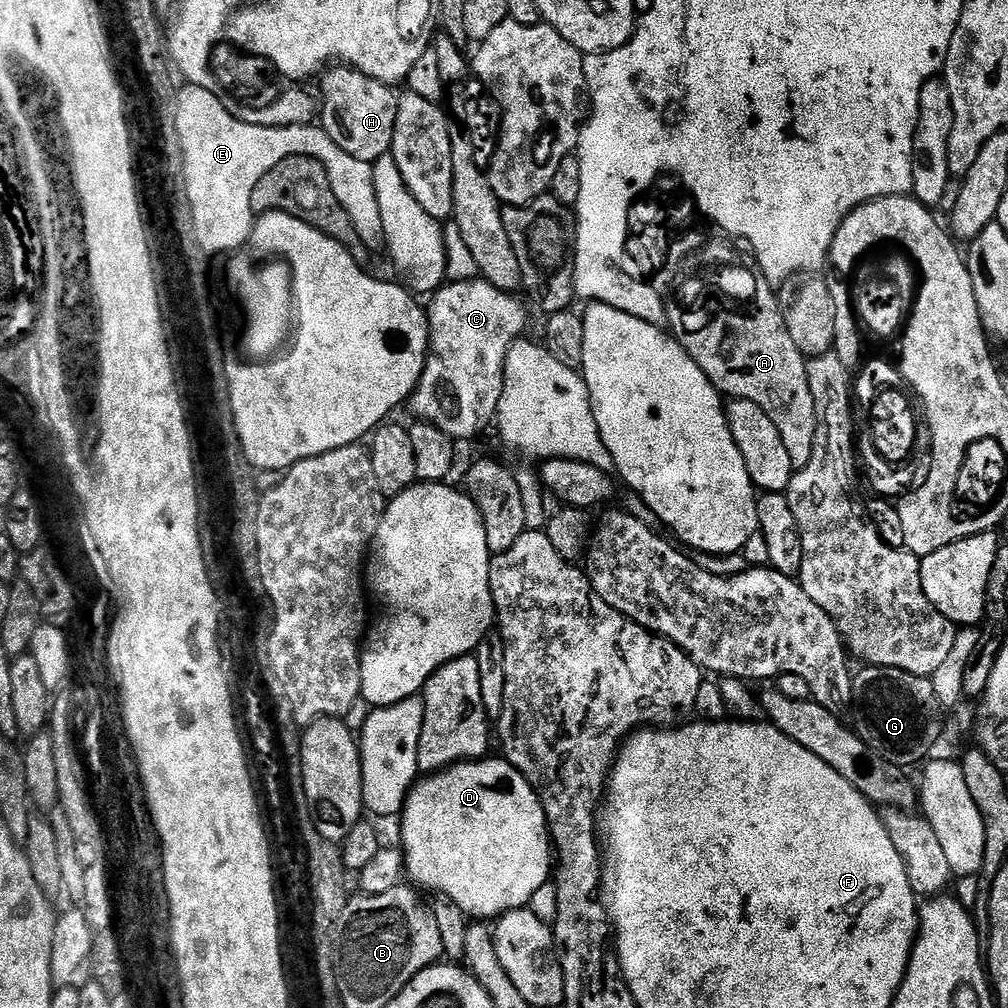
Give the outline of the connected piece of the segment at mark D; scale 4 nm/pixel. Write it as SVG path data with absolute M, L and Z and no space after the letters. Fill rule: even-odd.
M503 758L492 759L469 760L453 764L451 768L446 768L443 772L433 772L417 779L412 786L412 791L408 793L407 800L404 801L404 811L398 820L400 836L404 839L402 851L407 879L413 880L413 882L411 881L413 885L421 884L422 887L429 888L430 891L436 892L432 894L439 894L445 900L453 900L464 911L465 916L475 918L480 922L488 922L493 918L503 916L505 912L512 912L516 908L528 906L531 898L534 897L534 892L543 884L549 883L550 873L554 868L554 849L548 834L546 814L542 810L540 799L536 797L536 791L514 765L509 764Z

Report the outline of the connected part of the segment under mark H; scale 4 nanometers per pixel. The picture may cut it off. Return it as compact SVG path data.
M351 66L329 67L319 77L318 83L320 83L318 96L322 101L322 116L324 112L323 130L326 134L330 134L330 138L338 146L342 146L342 150L346 150L346 154L351 154L354 158L362 158L362 162L373 165L378 158L391 153L394 122L398 118L398 96L397 93L392 93L395 91L389 85L378 82Z

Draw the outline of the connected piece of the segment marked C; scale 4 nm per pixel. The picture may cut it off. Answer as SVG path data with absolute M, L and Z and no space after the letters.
M482 278L445 283L431 297L432 305L426 308L428 361L410 397L417 421L438 426L453 442L472 440L495 421L506 354L528 324L528 312L516 299L520 298L490 286Z

